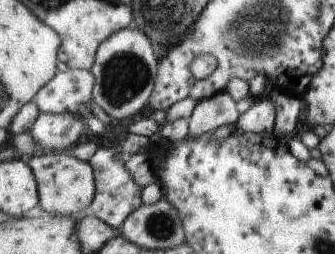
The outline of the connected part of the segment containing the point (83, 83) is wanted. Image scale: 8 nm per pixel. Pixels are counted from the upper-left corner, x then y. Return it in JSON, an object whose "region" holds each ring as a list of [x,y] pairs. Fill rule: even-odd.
{"region":[[[68,67],[65,72],[56,72],[56,77],[50,80],[38,93],[34,101],[38,104],[41,112],[61,114],[72,112],[80,116],[80,105],[93,101],[93,89],[95,86],[94,75],[90,70],[79,70]]]}

